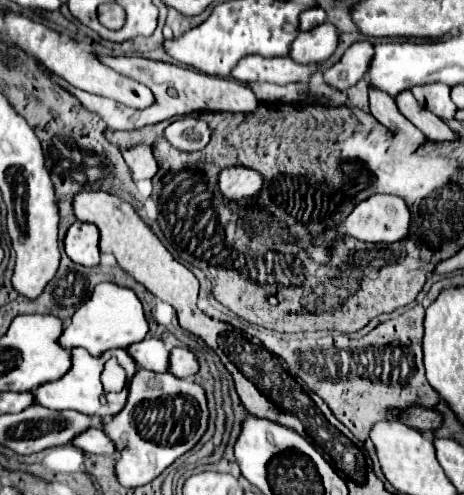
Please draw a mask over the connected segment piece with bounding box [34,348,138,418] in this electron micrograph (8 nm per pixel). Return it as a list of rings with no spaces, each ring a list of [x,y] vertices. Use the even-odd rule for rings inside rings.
[[[74,348],[72,350],[72,368],[70,372],[56,380],[56,382],[48,382],[44,386],[40,386],[34,396],[36,396],[36,402],[46,406],[46,408],[52,408],[52,410],[78,410],[78,412],[84,412],[84,414],[100,414],[100,416],[116,416],[122,408],[124,408],[124,402],[128,400],[128,392],[120,392],[120,394],[110,394],[110,392],[104,392],[102,384],[100,384],[100,374],[104,370],[104,364],[108,358],[116,356],[118,362],[132,374],[136,374],[138,366],[136,366],[136,360],[128,356],[128,350],[108,350],[106,354],[94,358],[88,350],[84,348]]]

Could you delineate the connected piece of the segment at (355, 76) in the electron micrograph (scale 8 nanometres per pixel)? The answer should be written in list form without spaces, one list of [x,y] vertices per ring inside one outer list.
[[[356,42],[344,52],[344,56],[332,68],[324,72],[324,82],[340,92],[346,92],[368,72],[370,60],[372,60],[372,44]]]

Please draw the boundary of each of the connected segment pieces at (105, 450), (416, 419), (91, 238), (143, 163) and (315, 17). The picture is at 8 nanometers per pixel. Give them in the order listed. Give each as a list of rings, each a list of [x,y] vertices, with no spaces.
[[[90,428],[90,430],[82,432],[80,436],[76,436],[72,440],[72,444],[90,454],[114,454],[116,452],[114,442],[98,428]]]
[[[414,406],[414,408],[404,410],[404,412],[400,414],[400,420],[402,420],[406,426],[410,426],[410,428],[428,432],[428,430],[434,430],[434,428],[440,426],[442,416],[440,416],[440,412],[436,412],[436,410],[428,410],[428,408]]]
[[[74,222],[66,234],[66,254],[82,266],[96,266],[100,262],[100,248],[98,248],[100,234],[94,224]]]
[[[136,144],[132,148],[126,148],[122,152],[128,168],[132,170],[134,180],[142,180],[146,176],[154,176],[154,154],[152,154],[152,146],[148,144]]]
[[[320,6],[304,10],[300,14],[300,30],[312,30],[312,28],[320,26],[324,20],[326,20],[326,12]]]

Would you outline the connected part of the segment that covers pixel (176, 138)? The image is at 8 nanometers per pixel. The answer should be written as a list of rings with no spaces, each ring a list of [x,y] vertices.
[[[182,118],[174,120],[164,130],[164,138],[182,152],[202,150],[212,136],[212,128],[200,118]]]

